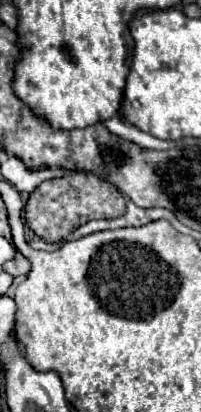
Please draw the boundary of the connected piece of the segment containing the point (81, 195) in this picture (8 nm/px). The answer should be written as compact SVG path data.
M76 172L58 180L46 180L34 188L26 206L26 222L34 234L46 242L62 242L72 230L92 218L116 218L124 214L126 202L118 188L96 174Z

